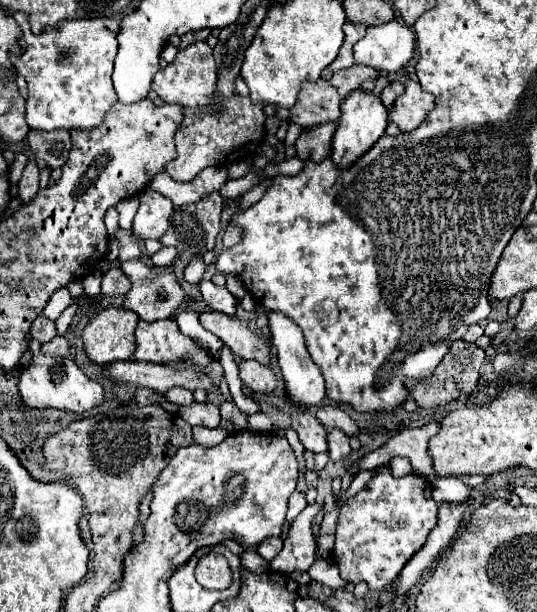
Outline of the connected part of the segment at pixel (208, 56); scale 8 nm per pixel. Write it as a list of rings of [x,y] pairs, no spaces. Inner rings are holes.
[[[196,42],[186,50],[180,50],[176,60],[160,70],[152,80],[152,90],[156,90],[164,104],[180,104],[184,110],[184,120],[174,136],[178,156],[164,166],[164,170],[176,182],[190,182],[208,166],[250,156],[264,142],[264,102],[252,104],[248,96],[234,94],[228,100],[222,100],[218,106],[216,82],[216,60],[206,42]]]

